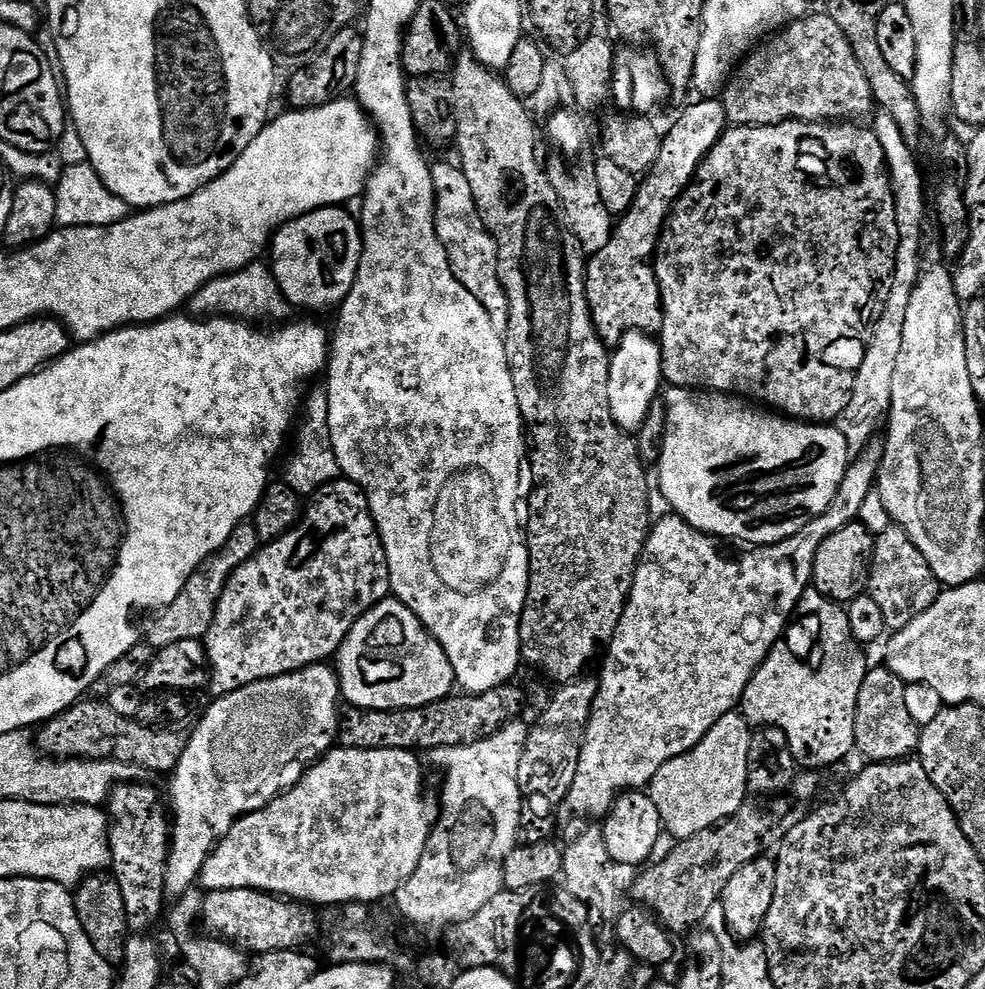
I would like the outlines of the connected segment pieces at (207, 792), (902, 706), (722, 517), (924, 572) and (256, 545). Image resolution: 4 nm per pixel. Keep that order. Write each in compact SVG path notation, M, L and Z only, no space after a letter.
M328 662L259 680L250 686L242 686L242 690L217 695L215 699L208 713L199 717L194 728L196 733L187 739L182 762L178 762L171 777L170 808L174 813L174 831L170 836L166 893L173 898L193 891L195 884L192 883L201 879L208 857L216 851L216 845L232 833L236 821L251 812L261 812L267 804L290 791L317 760L337 747L342 732L340 677L337 669Z
M881 666L881 668L877 668L875 667L870 670L860 697L860 714L864 727L864 736L866 732L866 738L868 740L866 746L866 752L870 756L868 758L875 763L909 759L915 753L913 751L920 744L920 732L922 736L922 728L912 713L911 697L907 683L903 677L897 676L889 667Z
M675 386L667 392L668 433L660 452L660 484L673 509L698 531L745 540L748 546L777 544L801 532L836 501L850 465L848 440L832 428L836 426L801 422L727 392Z
M891 526L876 536L876 553L872 556L870 584L873 589L877 588L875 591L882 597L883 603L893 613L901 612L904 618L930 610L930 606L934 606L942 591L940 580L936 577L931 562L924 557L923 550L912 541L912 536L906 529L897 526Z
M241 526L237 528L236 533L228 540L227 548L216 553L207 567L191 576L180 597L172 603L171 607L163 611L161 616L164 617L157 622L152 633L146 636L147 643L159 650L170 646L174 642L203 641L214 622L216 604L220 600L220 595L224 593L228 580L231 579L233 572L256 555L261 547L262 541L255 527Z

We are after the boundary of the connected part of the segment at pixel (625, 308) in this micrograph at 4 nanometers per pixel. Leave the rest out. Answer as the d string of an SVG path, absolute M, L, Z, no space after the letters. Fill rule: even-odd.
M700 98L697 104L692 104L680 117L671 121L666 138L662 142L662 154L658 154L656 161L647 169L646 175L640 180L640 190L632 209L619 217L613 227L611 236L587 261L586 287L588 289L588 307L592 309L592 322L596 325L601 340L605 345L615 346L627 332L647 332L656 334L664 327L664 306L662 303L662 280L658 275L657 265L652 264L652 255L657 255L658 245L662 240L662 233L670 219L670 213L676 206L680 195L692 185L696 178L696 171L700 163L708 156L712 147L722 139L729 127L728 115L724 109L724 101L720 98Z

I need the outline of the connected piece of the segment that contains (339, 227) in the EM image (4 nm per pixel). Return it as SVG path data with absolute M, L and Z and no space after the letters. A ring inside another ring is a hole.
M343 207L319 208L276 229L270 241L270 267L289 305L332 308L344 303L364 258L362 224Z

